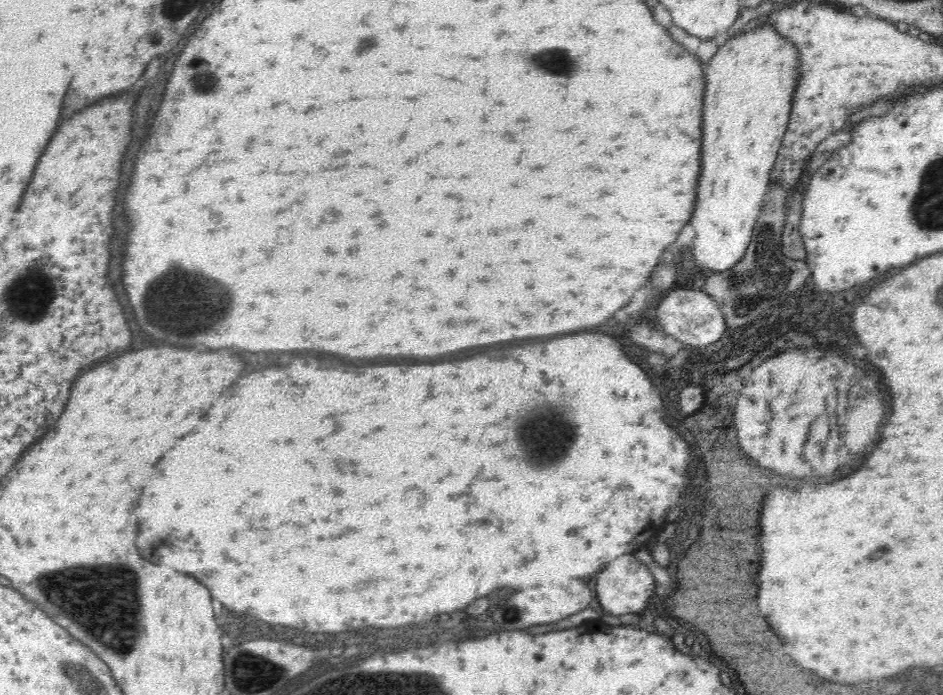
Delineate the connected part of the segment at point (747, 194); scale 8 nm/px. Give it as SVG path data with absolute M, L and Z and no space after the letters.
M758 18L754 28L730 37L706 66L704 92L704 144L702 144L702 174L698 184L698 202L692 216L692 226L698 232L692 254L698 264L715 272L727 271L747 251L753 228L759 217L766 188L771 182L771 170L776 162L784 132L790 120L792 94L800 80L798 47L780 35L772 25Z

